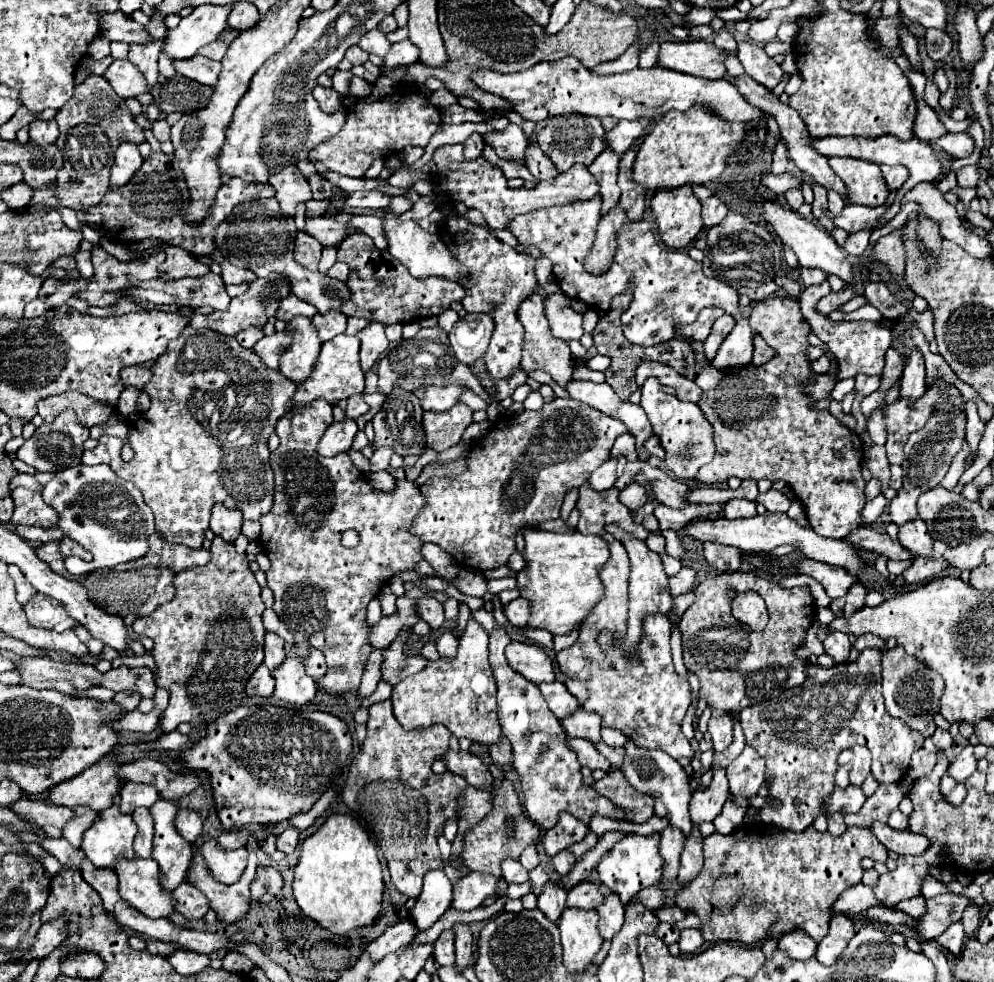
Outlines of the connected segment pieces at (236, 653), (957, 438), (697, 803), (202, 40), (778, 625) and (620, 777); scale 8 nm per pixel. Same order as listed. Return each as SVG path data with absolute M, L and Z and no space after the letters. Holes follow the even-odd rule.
M214 537L210 547L208 565L192 571L182 571L174 579L176 595L172 601L160 605L150 617L136 619L134 631L138 635L150 637L154 641L152 657L156 661L156 685L170 691L170 703L164 711L162 727L166 733L174 731L180 723L192 721L208 713L230 713L232 709L244 705L244 687L252 677L252 671L264 659L264 635L262 611L266 609L260 599L260 585L248 567L248 557L236 553L232 543Z
M948 409L948 411L934 413L920 431L914 431L910 435L910 439L906 441L906 447L904 447L904 453L908 455L908 459L902 463L904 485L898 491L898 495L890 501L890 507L888 507L888 515L890 515L892 523L896 523L898 527L902 527L904 523L908 523L908 521L912 521L912 519L918 517L918 511L916 511L918 497L922 493L934 489L944 479L944 475L948 473L952 457L962 447L964 427L966 427L966 415L958 413L954 409Z
M722 767L712 769L712 783L700 791L694 791L690 801L690 819L698 825L702 821L714 821L728 799L728 779Z
M200 5L188 17L182 17L180 25L168 31L164 53L170 59L190 59L196 51L218 39L226 29L226 19L232 5Z
M756 571L718 573L696 587L696 599L680 619L684 663L700 679L700 697L708 699L714 709L738 713L744 707L778 697L786 689L806 681L808 659L800 659L796 651L804 645L806 631L814 621L814 599L808 585L782 589L760 577ZM756 591L768 607L770 621L762 631L748 631L744 623L736 623L730 609L730 593Z
M620 769L612 771L612 775L606 775L604 779L596 781L592 787L600 795L604 795L612 803L616 803L618 807L630 811L628 821L632 821L632 823L644 823L654 815L654 799L650 795L644 795L644 793L636 791L624 779L624 773Z

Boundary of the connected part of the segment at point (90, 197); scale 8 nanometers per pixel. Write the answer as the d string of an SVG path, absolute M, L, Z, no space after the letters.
M90 75L84 83L76 85L72 99L56 113L54 119L60 129L54 145L60 147L60 153L64 155L64 167L60 167L56 195L62 205L72 209L97 205L104 197L108 171L112 169L118 143L124 139L142 143L144 133L134 123L134 115L126 107L124 99L120 99L120 95L112 91L112 85L100 75Z

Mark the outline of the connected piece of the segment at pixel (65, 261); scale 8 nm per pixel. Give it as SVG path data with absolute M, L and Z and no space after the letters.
M74 255L63 256L59 258L42 274L42 279L46 279L46 277L49 275L50 270L53 268L63 268L69 272L72 278L75 280L80 278L80 273L76 269Z

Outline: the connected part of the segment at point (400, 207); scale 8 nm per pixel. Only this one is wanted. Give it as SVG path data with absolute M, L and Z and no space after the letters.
M398 195L398 197L392 197L390 207L388 207L388 213L390 215L400 215L400 213L408 211L410 207L412 207L412 201L406 195Z

